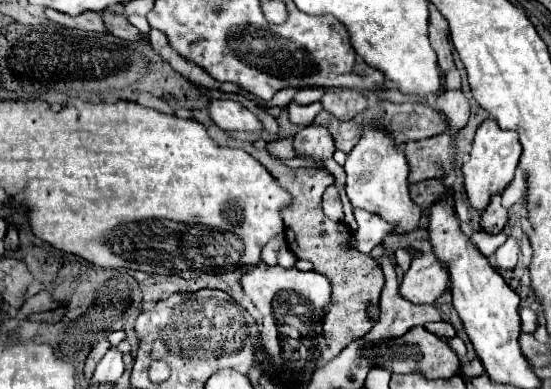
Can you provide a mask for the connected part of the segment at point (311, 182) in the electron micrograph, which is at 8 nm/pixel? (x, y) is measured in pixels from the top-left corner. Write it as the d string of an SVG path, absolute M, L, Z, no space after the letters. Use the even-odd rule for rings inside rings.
M209 120L205 128L207 128L209 136L215 138L215 142L219 146L231 146L231 148L247 150L253 158L257 158L279 180L279 184L287 192L291 192L293 204L283 212L287 248L297 256L297 260L309 260L313 264L313 270L319 274L325 274L333 286L331 306L325 312L325 320L323 320L323 332L325 332L325 340L329 346L323 352L323 358L333 360L349 342L359 340L361 336L365 336L373 328L373 322L367 322L369 318L365 314L365 308L367 308L367 304L379 302L379 294L381 294L381 288L385 282L381 268L375 266L375 262L371 258L367 258L365 254L361 254L349 246L349 240L353 236L349 226L345 222L335 222L335 220L327 218L321 210L321 196L323 196L325 188L333 184L333 178L325 170L289 168L283 164L281 158L271 156L265 148L257 150L253 146L253 142L235 140L229 132L215 126L213 120Z

